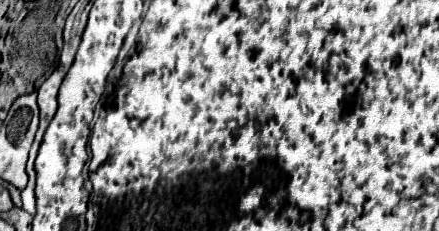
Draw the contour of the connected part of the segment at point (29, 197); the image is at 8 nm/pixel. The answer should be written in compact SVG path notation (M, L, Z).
M31 177L29 187L21 193L21 197L23 197L23 209L25 209L27 213L33 213L33 211L35 211L35 195L33 195L33 185L35 185L35 181L33 181L33 177Z

